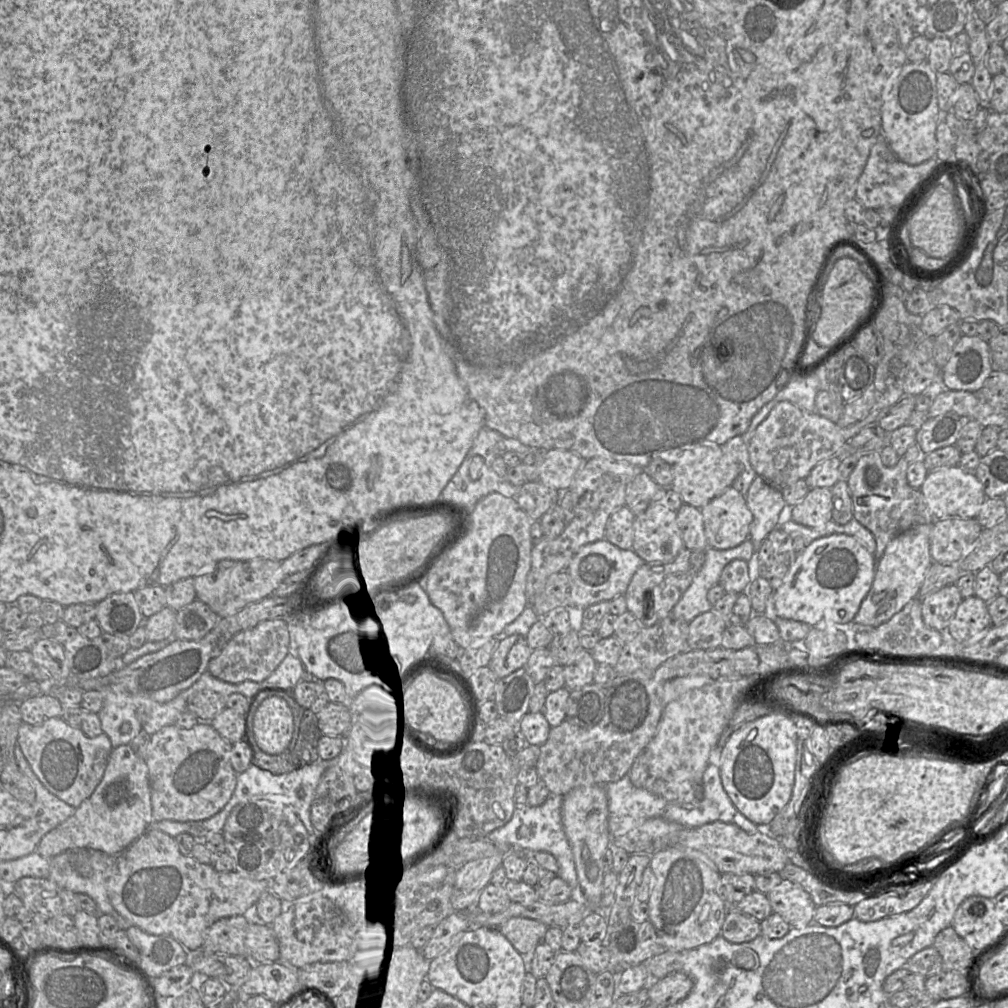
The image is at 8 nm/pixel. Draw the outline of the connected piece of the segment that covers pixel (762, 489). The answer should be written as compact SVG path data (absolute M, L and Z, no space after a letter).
M760 476L755 477L745 498L753 515L749 539L757 550L766 536L780 525L785 516L789 516L793 506L785 503L781 490Z

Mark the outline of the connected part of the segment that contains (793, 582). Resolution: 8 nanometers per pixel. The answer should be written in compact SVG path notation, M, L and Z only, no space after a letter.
M832 534L809 543L797 554L795 562L783 578L781 586L771 596L771 615L808 624L844 625L854 620L863 599L873 583L877 560L859 541L846 534Z

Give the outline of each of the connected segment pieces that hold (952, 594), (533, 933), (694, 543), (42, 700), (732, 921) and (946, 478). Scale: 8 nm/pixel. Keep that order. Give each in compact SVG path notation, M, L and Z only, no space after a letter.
M956 584L948 585L921 601L922 617L927 626L946 632L963 597Z
M524 917L510 918L499 927L499 931L521 955L533 952L543 942L547 929L544 923Z
M683 503L677 511L677 520L682 532L684 548L705 551L708 541L701 509Z
M41 694L26 698L18 703L24 723L41 725L44 721L62 717L64 708L53 694Z
M728 907L720 935L727 941L740 944L761 934L760 922L735 908Z
M959 465L952 467L942 467L929 471L925 481L919 489L924 496L925 502L932 513L934 519L945 518L976 518L982 508L983 503L986 500L986 495L983 489L983 485L977 479L973 473L964 471Z

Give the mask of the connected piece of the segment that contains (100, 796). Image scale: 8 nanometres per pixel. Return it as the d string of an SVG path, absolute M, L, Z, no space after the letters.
M129 745L112 749L100 783L90 797L78 806L73 815L43 836L36 850L43 857L54 857L71 849L95 849L117 856L143 835L153 822L148 768Z

